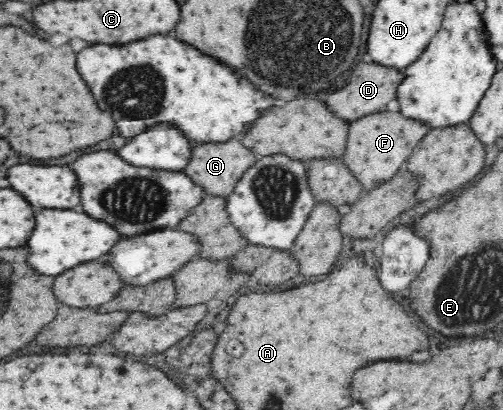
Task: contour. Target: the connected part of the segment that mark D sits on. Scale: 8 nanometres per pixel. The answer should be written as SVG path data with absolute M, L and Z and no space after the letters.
M359 63L351 77L347 79L347 85L337 91L337 93L331 93L325 97L325 105L327 109L337 117L337 119L343 119L343 121L357 121L365 115L371 115L371 113L379 113L387 107L387 103L391 99L395 99L395 85L399 85L399 81L403 79L401 73L395 73L391 69L383 69L375 63Z

